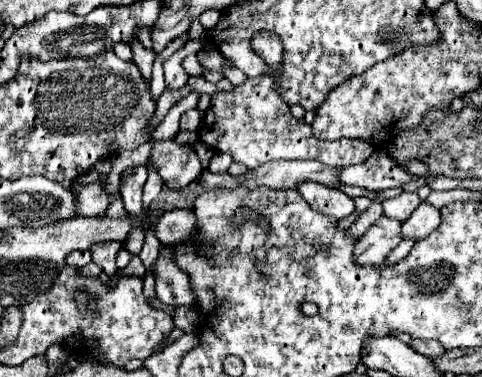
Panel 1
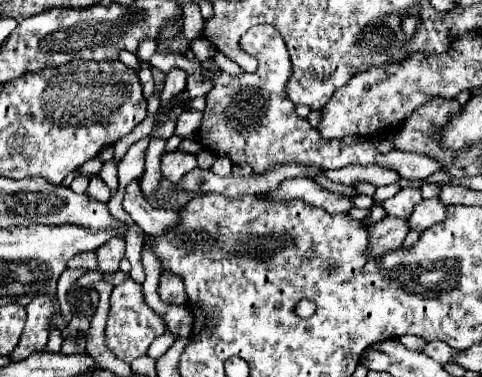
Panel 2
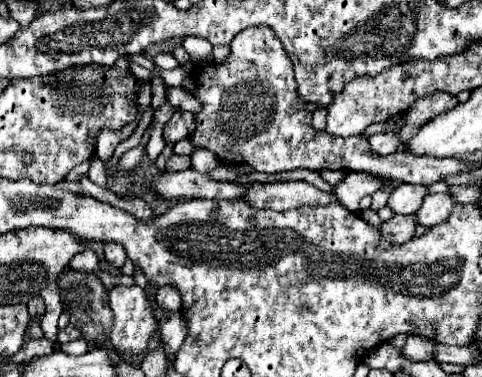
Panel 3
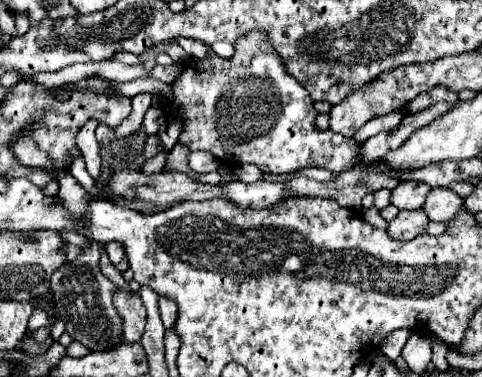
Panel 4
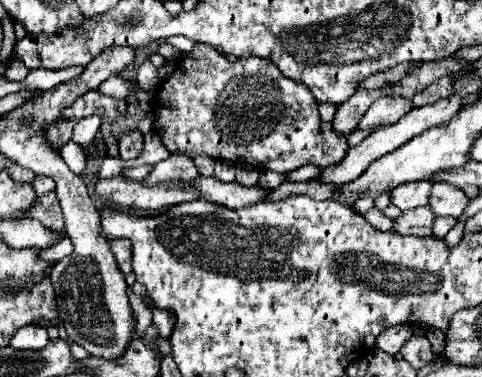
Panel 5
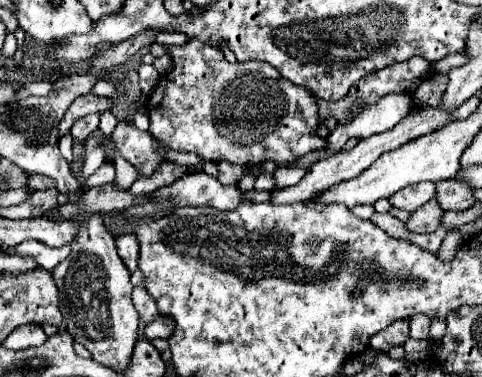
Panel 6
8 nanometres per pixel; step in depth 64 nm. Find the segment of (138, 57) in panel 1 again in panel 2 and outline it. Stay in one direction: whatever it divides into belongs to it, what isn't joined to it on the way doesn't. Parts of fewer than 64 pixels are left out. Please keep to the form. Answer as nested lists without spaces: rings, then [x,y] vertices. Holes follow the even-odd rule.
[[[138,60],[140,62],[140,72],[138,72],[138,76],[140,76],[140,82],[142,82],[142,90],[144,90],[144,96],[146,98],[150,98],[152,96],[152,90],[154,90],[154,74],[152,74],[152,70],[150,70],[150,62],[146,62],[146,60]]]

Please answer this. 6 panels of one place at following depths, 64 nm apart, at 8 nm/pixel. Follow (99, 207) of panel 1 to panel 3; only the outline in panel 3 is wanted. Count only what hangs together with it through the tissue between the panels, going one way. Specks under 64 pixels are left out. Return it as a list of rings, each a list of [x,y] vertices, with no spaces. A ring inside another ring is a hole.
[[[96,154],[90,158],[90,162],[92,162],[92,166],[90,166],[90,174],[88,174],[88,178],[90,178],[94,184],[106,188],[106,174],[104,174],[106,170],[104,170],[104,162],[98,160]]]

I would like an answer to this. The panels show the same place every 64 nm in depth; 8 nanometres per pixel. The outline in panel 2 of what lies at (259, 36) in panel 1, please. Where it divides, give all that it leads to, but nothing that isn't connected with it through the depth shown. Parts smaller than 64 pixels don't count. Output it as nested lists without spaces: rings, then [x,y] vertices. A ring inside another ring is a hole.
[[[254,26],[250,28],[240,39],[240,46],[252,54],[258,62],[260,68],[254,74],[242,74],[240,78],[230,78],[226,72],[220,72],[218,78],[214,80],[214,88],[208,92],[206,96],[206,110],[204,110],[204,120],[200,126],[200,142],[204,148],[212,150],[214,154],[226,154],[230,156],[230,160],[234,164],[246,162],[252,166],[254,172],[266,172],[276,164],[290,164],[290,162],[302,162],[302,164],[316,164],[324,170],[328,168],[342,168],[348,164],[380,164],[380,166],[388,166],[392,170],[396,170],[402,178],[406,180],[424,180],[430,174],[442,170],[442,166],[422,154],[410,154],[410,152],[400,152],[400,150],[392,150],[388,154],[380,154],[376,150],[376,146],[372,144],[372,140],[368,142],[368,138],[364,136],[348,136],[344,140],[324,140],[316,128],[312,128],[308,124],[306,118],[298,118],[294,112],[294,104],[288,100],[286,96],[286,82],[292,74],[292,64],[290,64],[290,56],[286,50],[286,44],[282,40],[282,36],[276,32],[276,28],[272,26]]]

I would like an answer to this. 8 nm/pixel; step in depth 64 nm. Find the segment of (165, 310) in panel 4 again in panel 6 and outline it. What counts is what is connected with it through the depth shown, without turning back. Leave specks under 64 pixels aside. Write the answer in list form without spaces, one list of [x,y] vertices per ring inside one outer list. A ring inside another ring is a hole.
[[[158,316],[156,320],[152,320],[146,326],[146,338],[170,338],[170,334],[174,332],[174,324],[172,320],[168,320],[166,316]]]

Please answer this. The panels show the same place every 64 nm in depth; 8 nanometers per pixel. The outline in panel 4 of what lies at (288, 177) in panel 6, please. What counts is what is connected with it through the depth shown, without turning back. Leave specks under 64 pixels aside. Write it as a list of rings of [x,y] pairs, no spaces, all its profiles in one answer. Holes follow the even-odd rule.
[[[304,168],[304,170],[298,172],[298,176],[308,176],[308,178],[318,180],[318,182],[328,182],[328,176],[334,176],[334,174],[324,170],[324,168],[308,168],[308,170]]]

